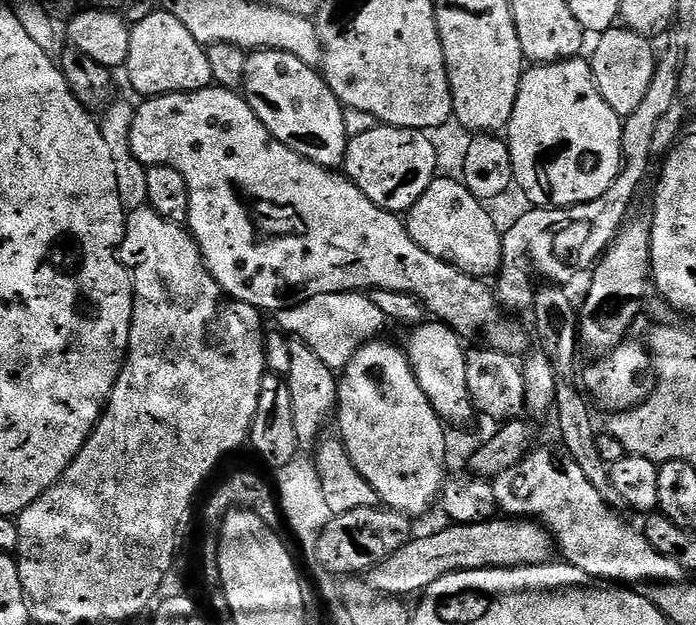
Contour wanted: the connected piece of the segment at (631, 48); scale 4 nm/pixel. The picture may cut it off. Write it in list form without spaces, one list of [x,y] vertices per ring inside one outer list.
[[[613,26],[608,31],[599,33],[597,40],[600,41],[590,55],[590,63],[598,90],[614,114],[622,118],[634,114],[634,110],[646,99],[650,81],[654,79],[658,52],[652,49],[653,41],[649,37],[634,34],[623,26]]]

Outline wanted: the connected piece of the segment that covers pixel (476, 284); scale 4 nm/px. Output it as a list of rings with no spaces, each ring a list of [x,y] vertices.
[[[209,86],[197,92],[175,92],[165,96],[154,96],[145,99],[141,104],[144,105],[141,108],[137,107],[132,114],[130,146],[134,158],[138,158],[138,162],[142,162],[145,166],[153,164],[170,166],[174,170],[178,170],[178,174],[182,174],[182,178],[186,178],[186,186],[190,186],[190,214],[186,227],[195,238],[210,274],[218,282],[218,286],[224,291],[225,296],[243,304],[249,304],[251,308],[257,309],[261,313],[278,314],[282,310],[298,306],[310,298],[318,298],[318,294],[390,290],[398,294],[413,296],[415,300],[424,305],[431,315],[432,312],[436,315],[433,317],[439,323],[450,326],[455,332],[460,333],[461,337],[469,338],[468,336],[476,336],[480,332],[481,338],[485,340],[483,343],[487,347],[493,348],[495,352],[504,352],[508,356],[519,357],[525,351],[524,336],[516,329],[516,324],[512,321],[515,319],[500,307],[495,295],[490,291],[489,285],[488,288],[484,285],[487,283],[483,279],[467,276],[454,266],[442,262],[442,258],[434,258],[434,254],[426,254],[426,250],[422,250],[422,246],[418,246],[418,242],[414,242],[414,238],[410,238],[407,223],[397,213],[387,212],[374,206],[374,202],[370,202],[370,198],[366,198],[366,194],[362,194],[362,190],[358,190],[358,186],[354,186],[354,182],[347,176],[339,171],[323,168],[314,162],[304,160],[294,150],[290,150],[290,146],[282,146],[282,142],[275,140],[266,130],[266,126],[262,126],[258,114],[254,114],[247,99],[239,91],[231,92],[225,88]]]

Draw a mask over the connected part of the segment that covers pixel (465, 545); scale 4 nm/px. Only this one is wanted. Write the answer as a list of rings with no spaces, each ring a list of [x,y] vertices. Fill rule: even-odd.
[[[493,518],[477,524],[449,523],[447,527],[441,532],[434,533],[433,536],[417,535],[402,550],[398,550],[398,554],[392,554],[390,558],[386,558],[386,562],[382,562],[367,573],[366,583],[381,596],[405,598],[404,596],[414,595],[413,597],[415,597],[417,594],[427,592],[431,584],[438,582],[438,578],[442,578],[446,574],[465,572],[466,570],[482,570],[487,573],[489,570],[498,568],[538,566],[549,563],[554,556],[554,541],[552,535],[548,533],[548,529],[523,518]]]

